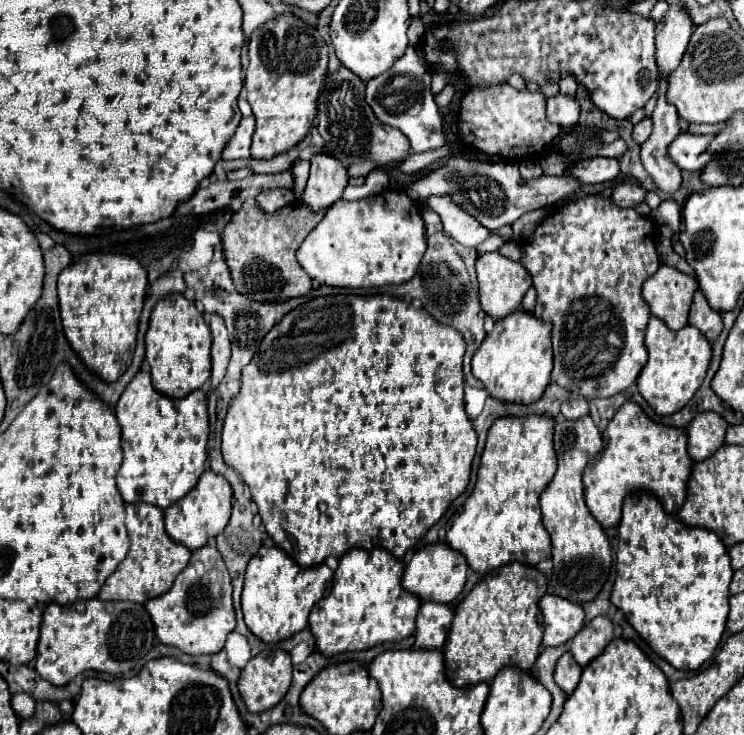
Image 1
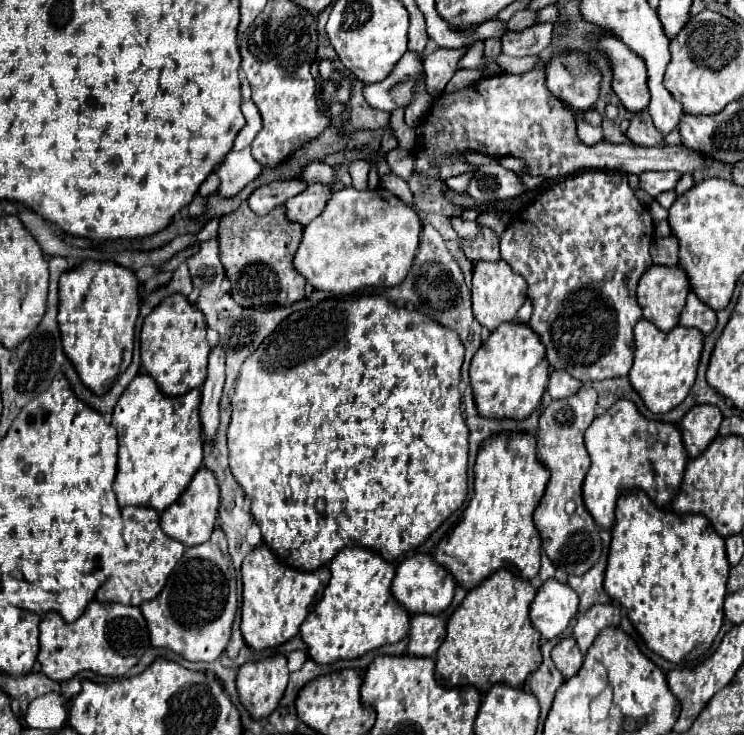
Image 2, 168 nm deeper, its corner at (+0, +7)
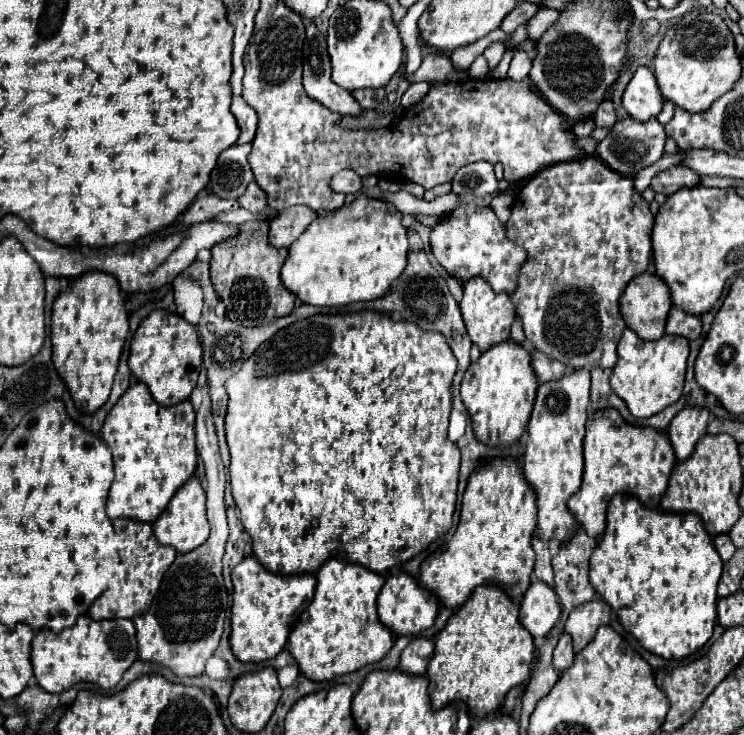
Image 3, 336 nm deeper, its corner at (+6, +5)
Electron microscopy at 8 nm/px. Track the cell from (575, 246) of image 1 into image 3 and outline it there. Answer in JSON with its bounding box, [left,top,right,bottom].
[506,156,652,370]

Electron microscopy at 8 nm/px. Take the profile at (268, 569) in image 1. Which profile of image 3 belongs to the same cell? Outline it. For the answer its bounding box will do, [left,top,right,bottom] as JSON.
[230,556,316,662]

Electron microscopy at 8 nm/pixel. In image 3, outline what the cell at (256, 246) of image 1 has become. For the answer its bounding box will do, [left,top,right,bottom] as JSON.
[210,222,296,326]

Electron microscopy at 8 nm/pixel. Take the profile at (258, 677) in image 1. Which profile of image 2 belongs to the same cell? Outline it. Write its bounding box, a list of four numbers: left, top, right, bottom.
[236,654,288,718]

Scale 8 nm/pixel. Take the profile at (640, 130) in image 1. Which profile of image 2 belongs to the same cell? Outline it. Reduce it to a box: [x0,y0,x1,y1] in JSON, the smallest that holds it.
[626,110,664,146]

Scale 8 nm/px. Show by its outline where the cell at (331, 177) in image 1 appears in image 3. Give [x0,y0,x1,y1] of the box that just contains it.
[268,206,316,248]

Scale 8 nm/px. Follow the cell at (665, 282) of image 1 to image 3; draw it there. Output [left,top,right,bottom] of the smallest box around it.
[620,272,670,340]

